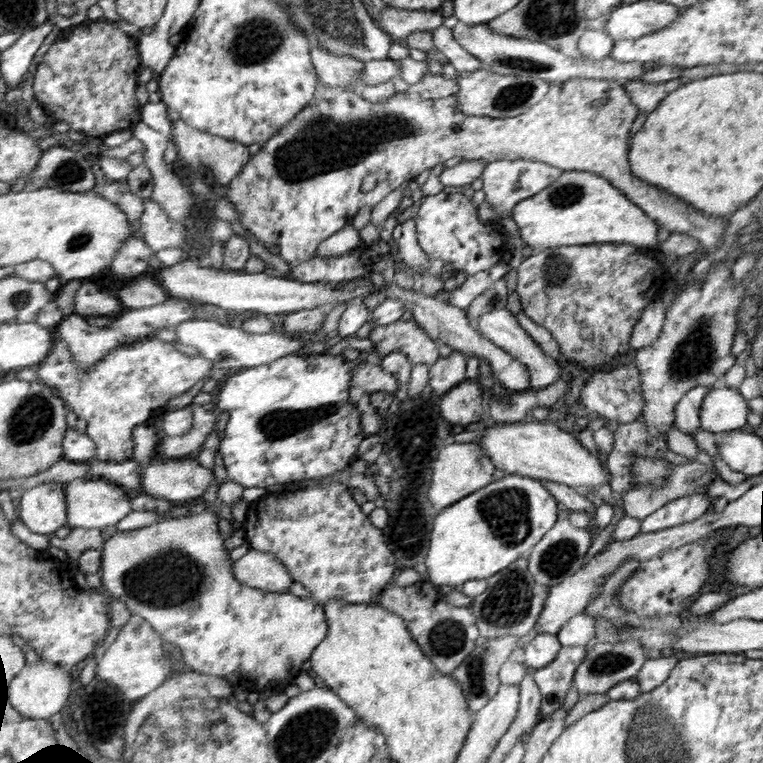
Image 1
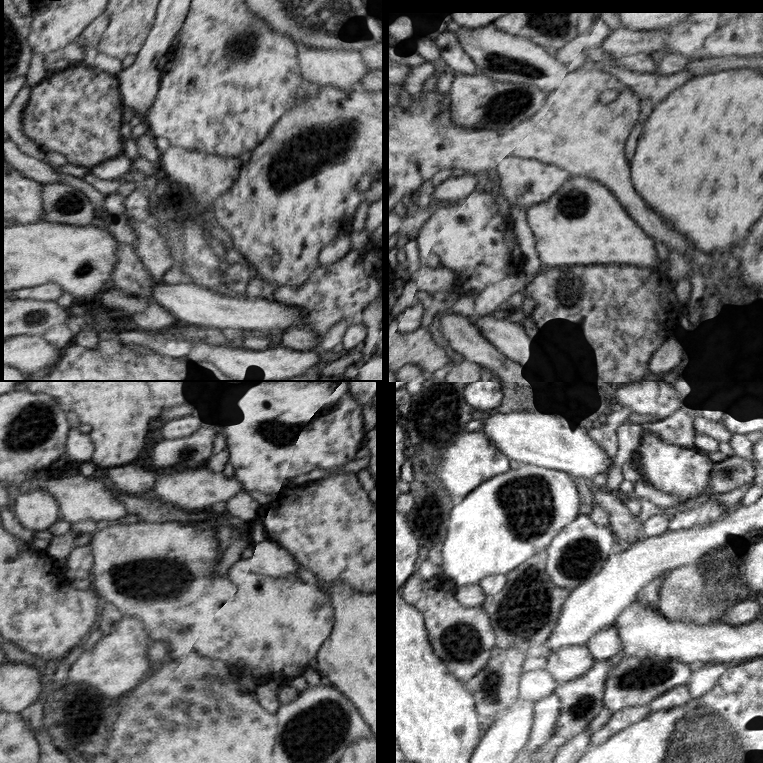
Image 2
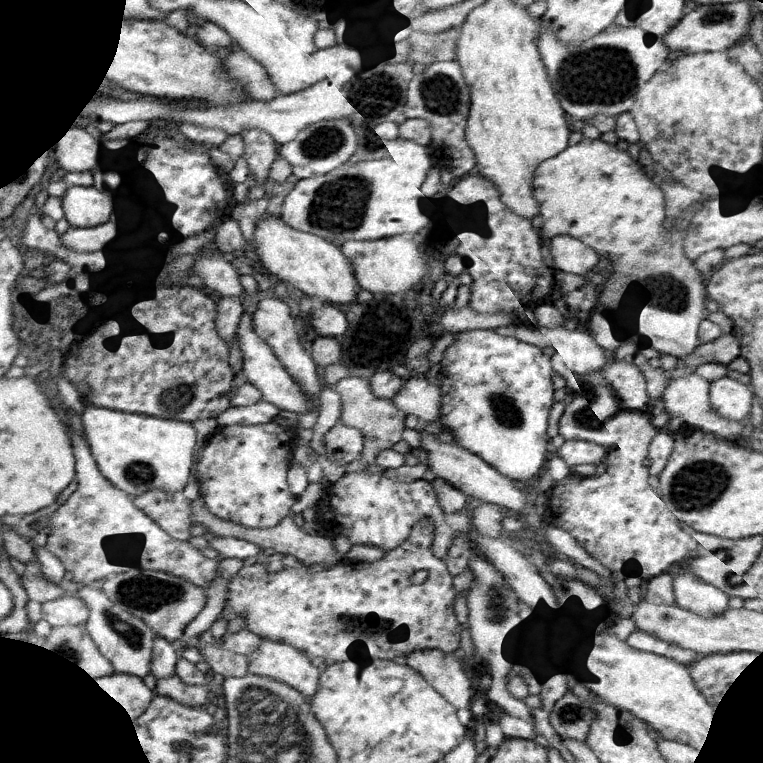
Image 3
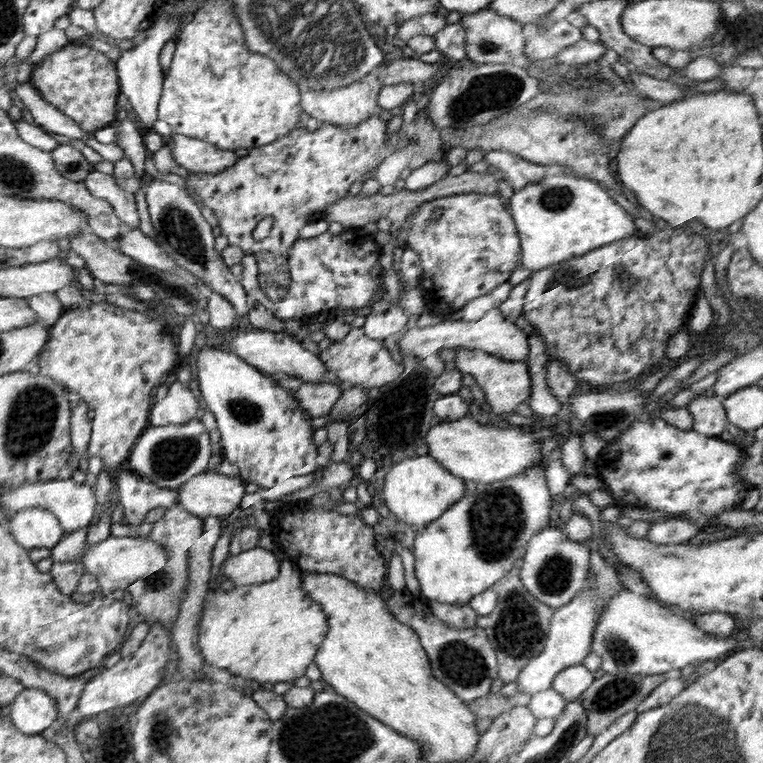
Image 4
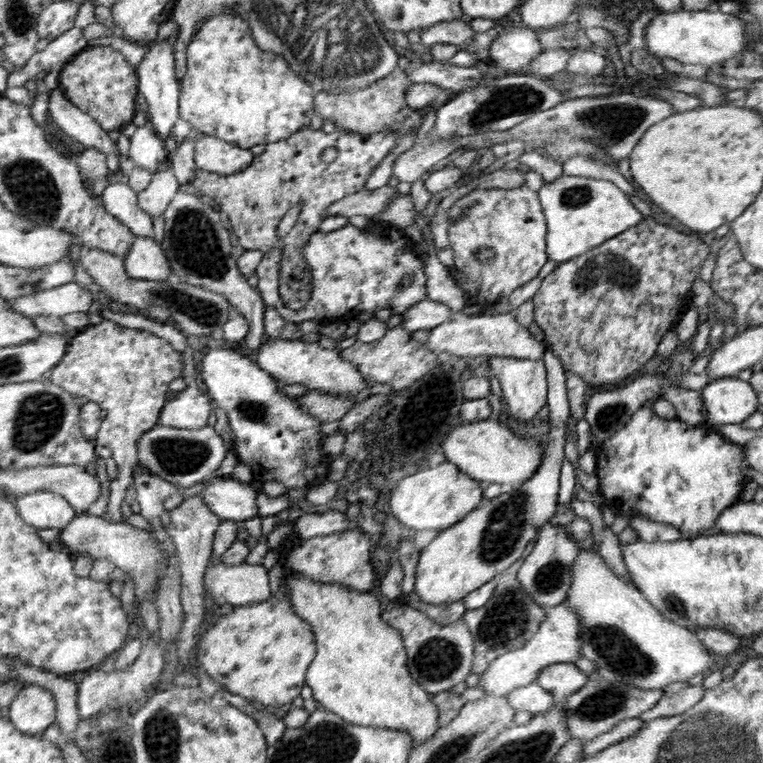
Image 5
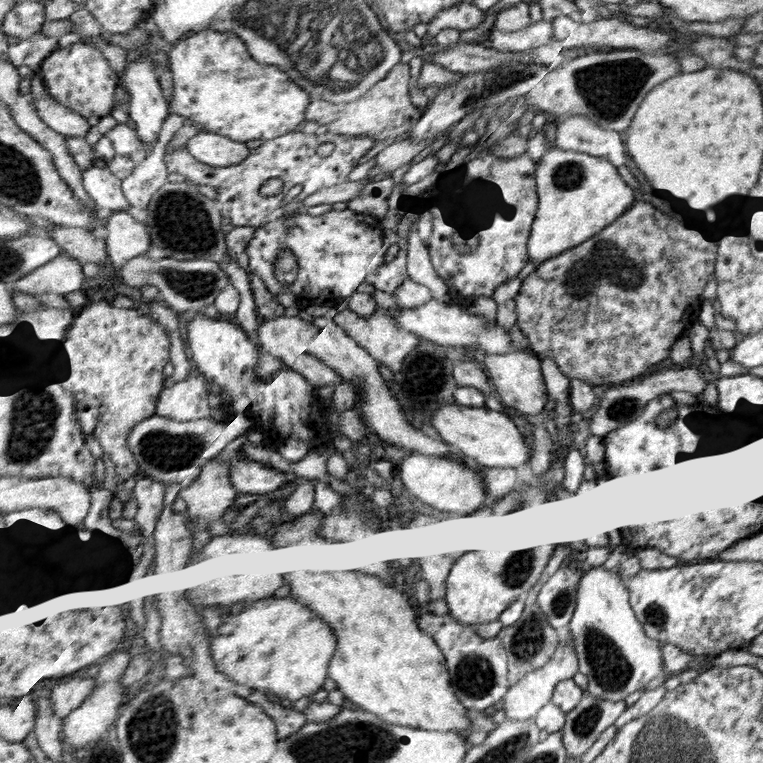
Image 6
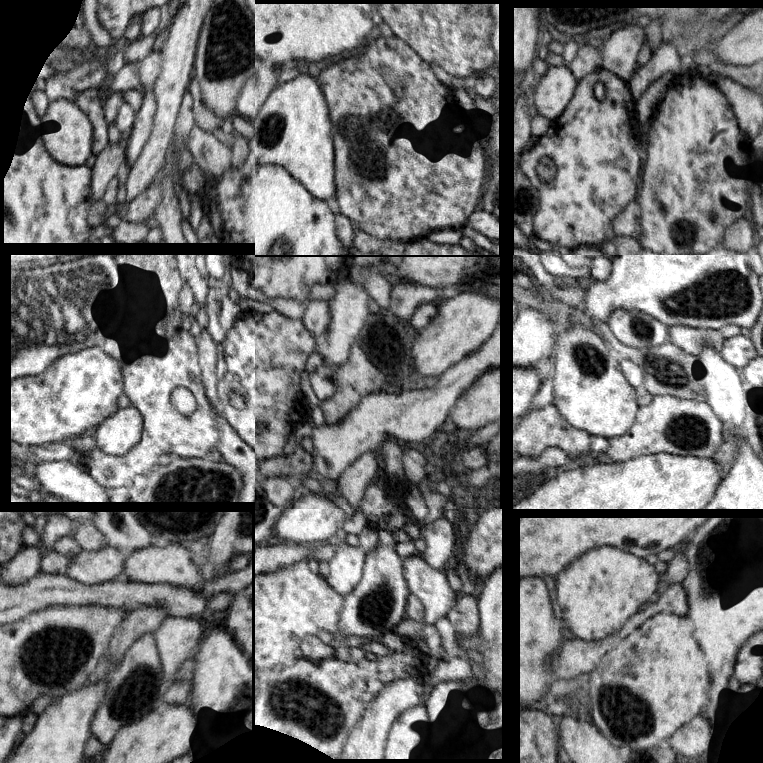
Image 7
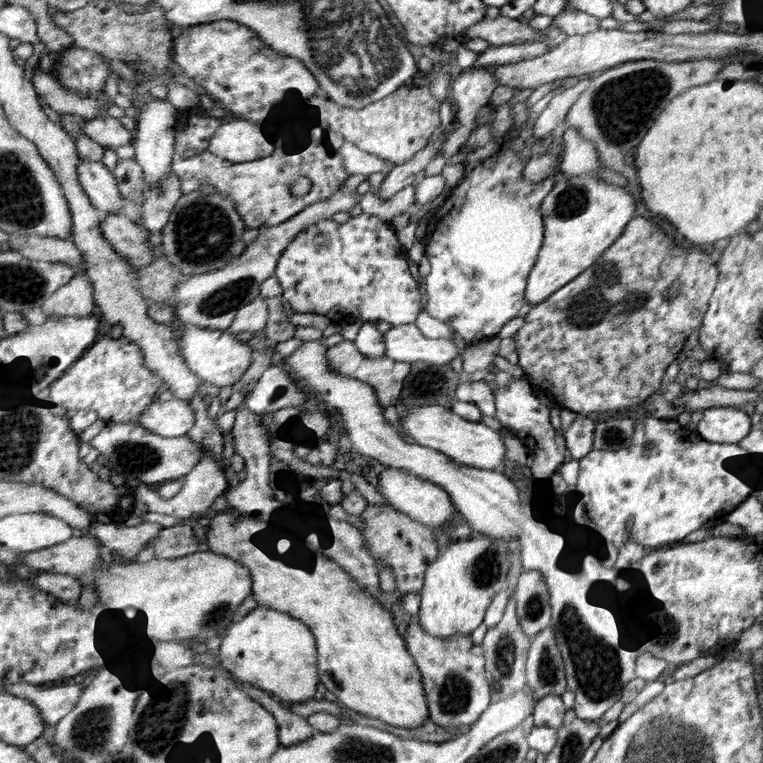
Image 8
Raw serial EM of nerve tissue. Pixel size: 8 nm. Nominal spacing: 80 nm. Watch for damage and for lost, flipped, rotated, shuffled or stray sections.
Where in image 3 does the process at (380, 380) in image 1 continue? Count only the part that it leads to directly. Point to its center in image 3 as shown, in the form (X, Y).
(417, 396)

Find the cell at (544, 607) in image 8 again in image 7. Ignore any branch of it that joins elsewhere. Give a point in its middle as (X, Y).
(633, 327)

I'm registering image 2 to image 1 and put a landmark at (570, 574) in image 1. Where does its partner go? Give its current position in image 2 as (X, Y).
(597, 574)

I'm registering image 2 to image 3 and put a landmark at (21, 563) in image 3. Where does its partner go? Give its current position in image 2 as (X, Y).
(642, 55)

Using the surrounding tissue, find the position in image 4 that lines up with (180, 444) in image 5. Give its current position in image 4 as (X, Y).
(169, 446)

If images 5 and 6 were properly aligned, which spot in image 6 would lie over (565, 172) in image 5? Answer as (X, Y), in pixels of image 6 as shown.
(562, 144)

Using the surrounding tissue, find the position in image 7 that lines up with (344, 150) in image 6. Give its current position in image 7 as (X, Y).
(165, 325)

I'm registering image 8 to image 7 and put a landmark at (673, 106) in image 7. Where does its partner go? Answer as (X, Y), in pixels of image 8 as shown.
(740, 556)

